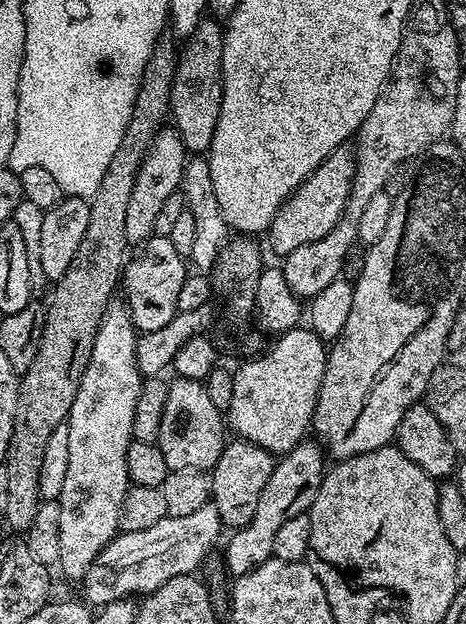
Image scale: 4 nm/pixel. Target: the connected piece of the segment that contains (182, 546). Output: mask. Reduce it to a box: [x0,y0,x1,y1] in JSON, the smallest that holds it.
[82,501,223,607]

